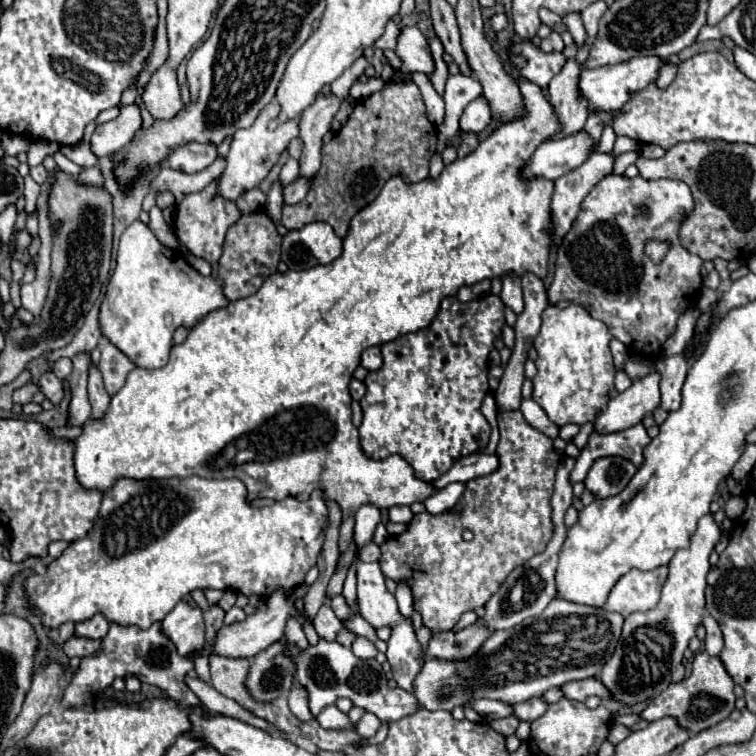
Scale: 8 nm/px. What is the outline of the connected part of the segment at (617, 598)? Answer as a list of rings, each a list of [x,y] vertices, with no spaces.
[[[657,567],[653,571],[631,569],[617,581],[603,609],[617,611],[623,617],[635,611],[649,611],[659,603],[665,579],[667,567]]]

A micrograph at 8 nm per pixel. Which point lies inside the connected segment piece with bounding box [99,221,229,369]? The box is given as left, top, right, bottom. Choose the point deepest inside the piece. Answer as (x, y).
(153, 290)

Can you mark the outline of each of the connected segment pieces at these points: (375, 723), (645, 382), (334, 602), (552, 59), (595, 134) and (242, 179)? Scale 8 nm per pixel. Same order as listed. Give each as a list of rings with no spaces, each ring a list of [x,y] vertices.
[[[366,712],[365,717],[363,717],[363,723],[359,723],[359,735],[361,737],[373,737],[377,733],[381,723],[379,719],[372,713]]]
[[[653,371],[651,375],[633,381],[633,385],[615,399],[609,399],[607,407],[595,417],[595,431],[605,435],[633,427],[635,423],[641,423],[645,415],[653,413],[659,403],[659,375]]]
[[[337,595],[335,599],[331,599],[329,601],[329,605],[331,605],[331,609],[335,611],[335,615],[343,621],[343,619],[347,619],[347,617],[351,617],[353,615],[353,611],[347,607],[347,603],[345,603],[345,599],[343,599],[343,595]]]
[[[531,41],[513,45],[511,51],[517,55],[523,55],[527,59],[527,65],[523,69],[511,69],[513,75],[515,77],[523,75],[529,81],[537,83],[539,87],[547,87],[549,81],[561,71],[561,67],[565,63],[565,57],[561,53],[543,53]]]
[[[591,113],[589,119],[587,119],[587,123],[585,123],[585,127],[583,127],[583,131],[585,131],[595,143],[599,143],[599,137],[601,137],[601,131],[603,131],[601,117],[595,115],[595,113]]]
[[[273,101],[259,113],[259,117],[255,119],[255,123],[251,127],[235,131],[233,141],[231,141],[231,149],[225,157],[227,165],[225,165],[223,173],[217,177],[217,193],[223,199],[235,201],[241,193],[259,187],[259,183],[267,177],[271,167],[277,163],[279,155],[287,149],[289,141],[299,135],[299,119],[295,119],[291,123],[283,123],[277,129],[273,129],[269,121],[273,121],[275,115],[279,115],[279,107],[275,107],[275,101]]]

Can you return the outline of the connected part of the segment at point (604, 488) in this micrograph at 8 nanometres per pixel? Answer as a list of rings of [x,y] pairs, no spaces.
[[[603,457],[593,463],[583,483],[597,499],[605,499],[607,495],[617,495],[623,491],[635,471],[637,467],[629,459]]]

